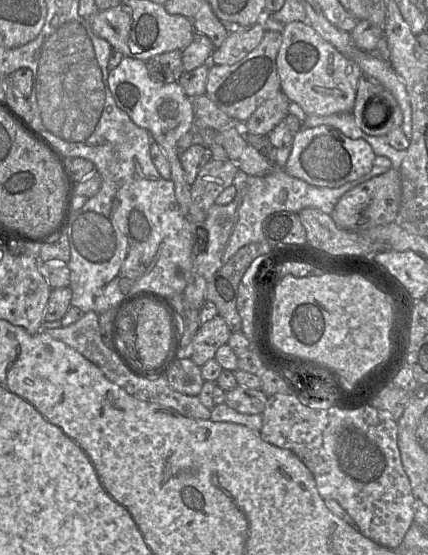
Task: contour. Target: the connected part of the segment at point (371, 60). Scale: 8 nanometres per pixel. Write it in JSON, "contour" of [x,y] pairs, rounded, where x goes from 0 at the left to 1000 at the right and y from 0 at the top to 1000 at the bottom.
{"contour":[[[829,81],[820,90],[801,94],[801,99],[827,110],[839,119],[848,133],[862,135],[883,144],[921,171],[939,200],[942,220],[937,232],[949,249],[958,252],[963,241],[963,214],[956,175],[942,144],[916,123],[911,114],[876,103],[862,94],[836,88]]]}

